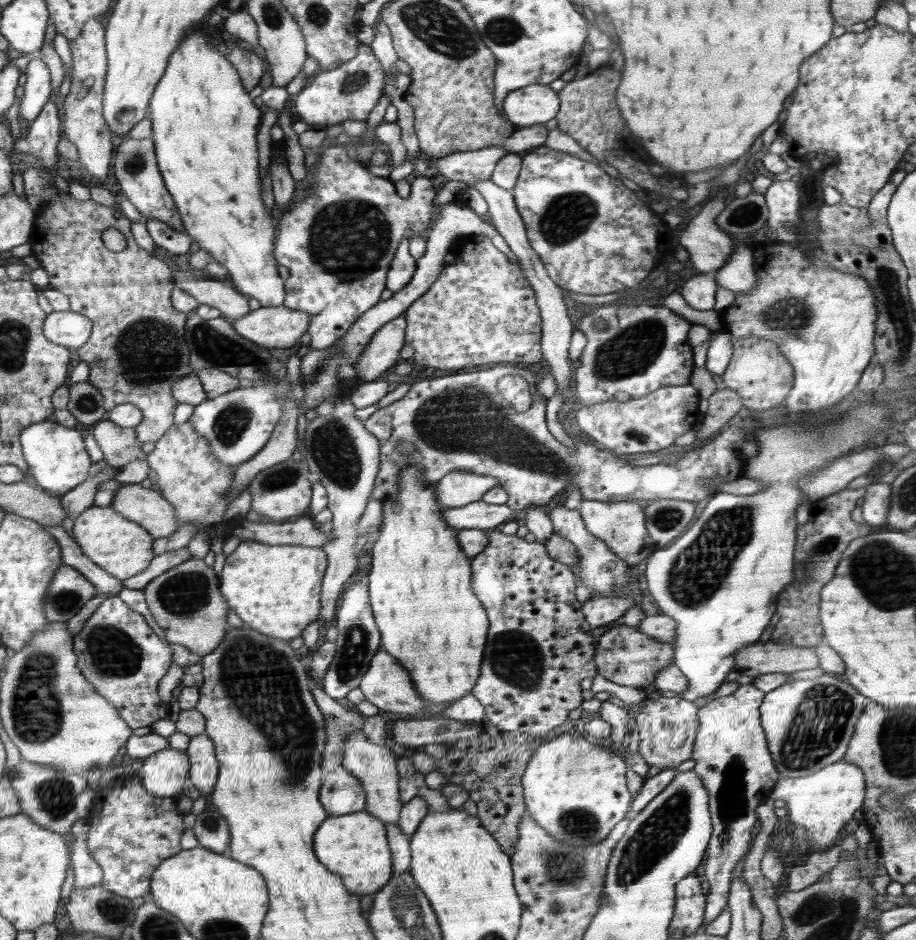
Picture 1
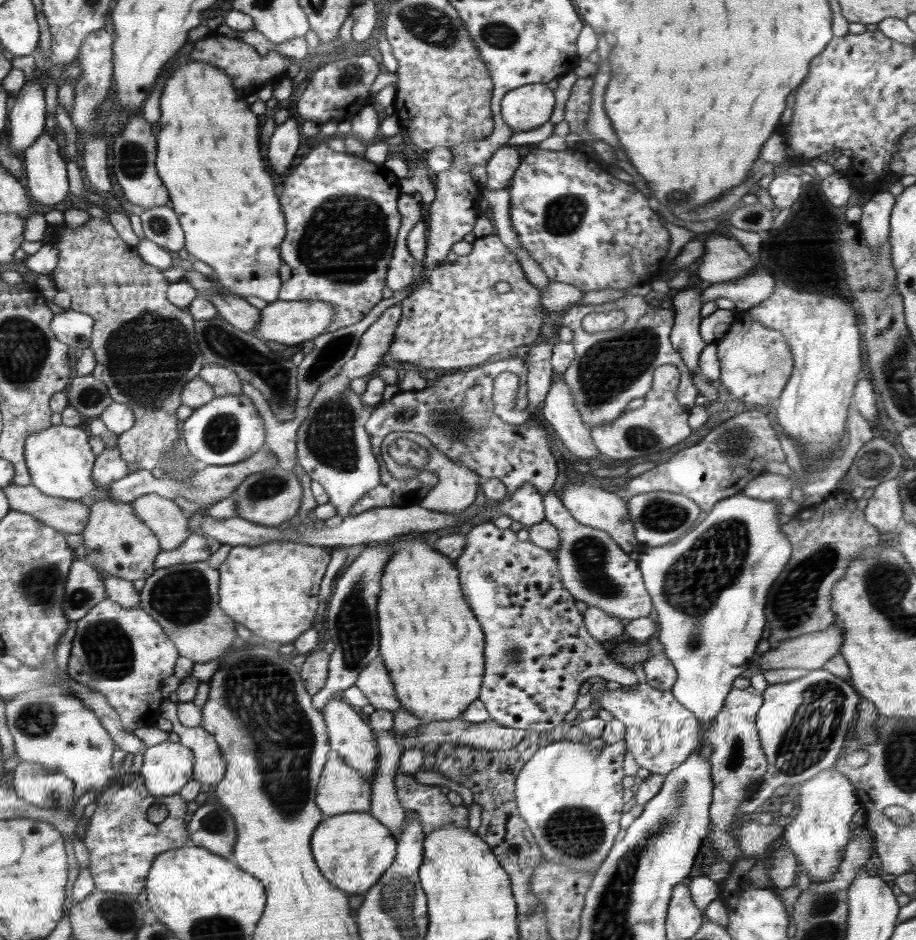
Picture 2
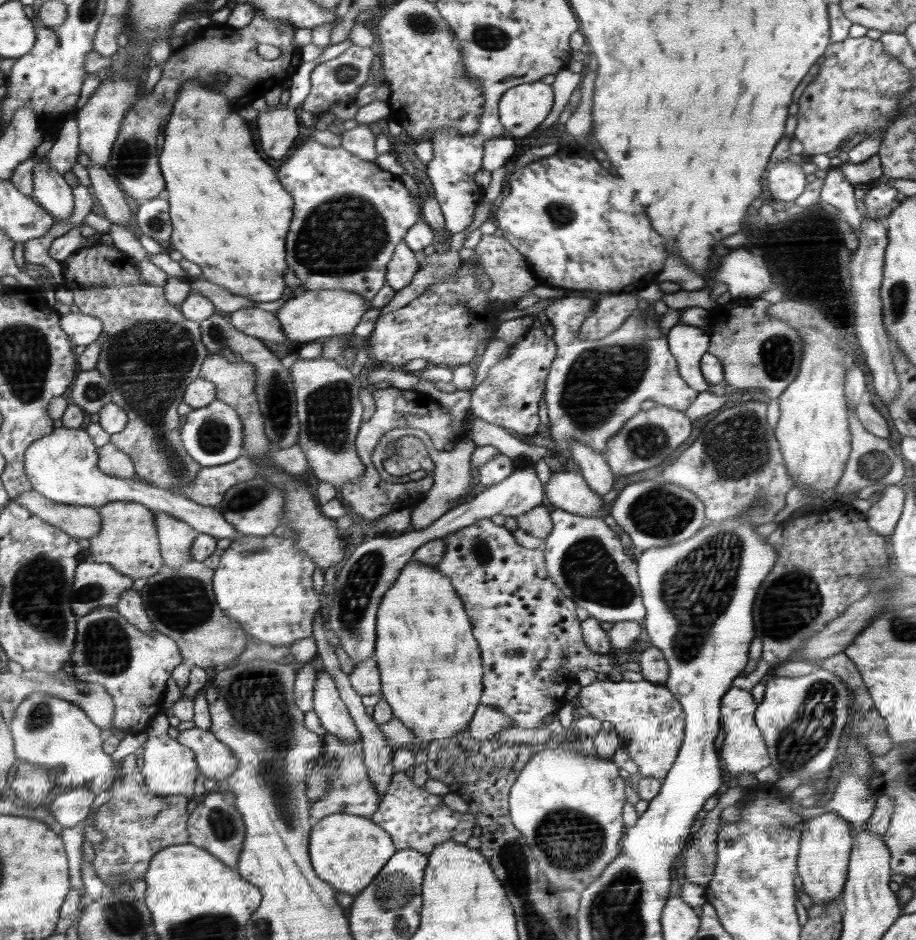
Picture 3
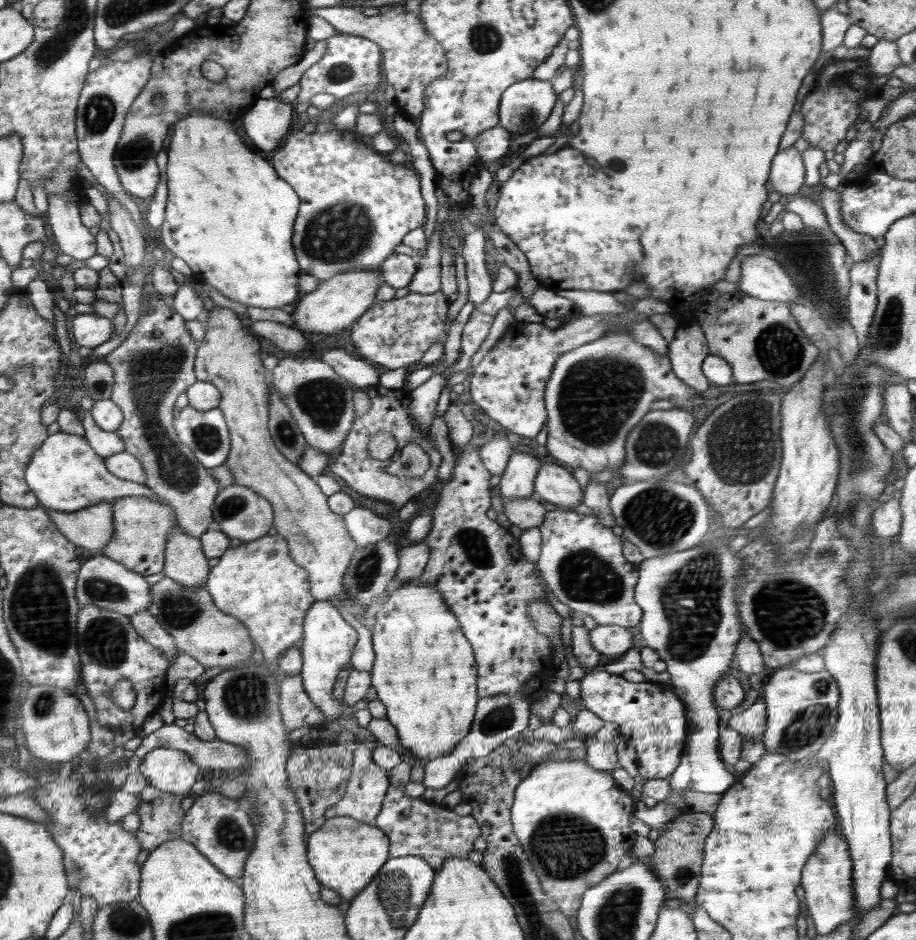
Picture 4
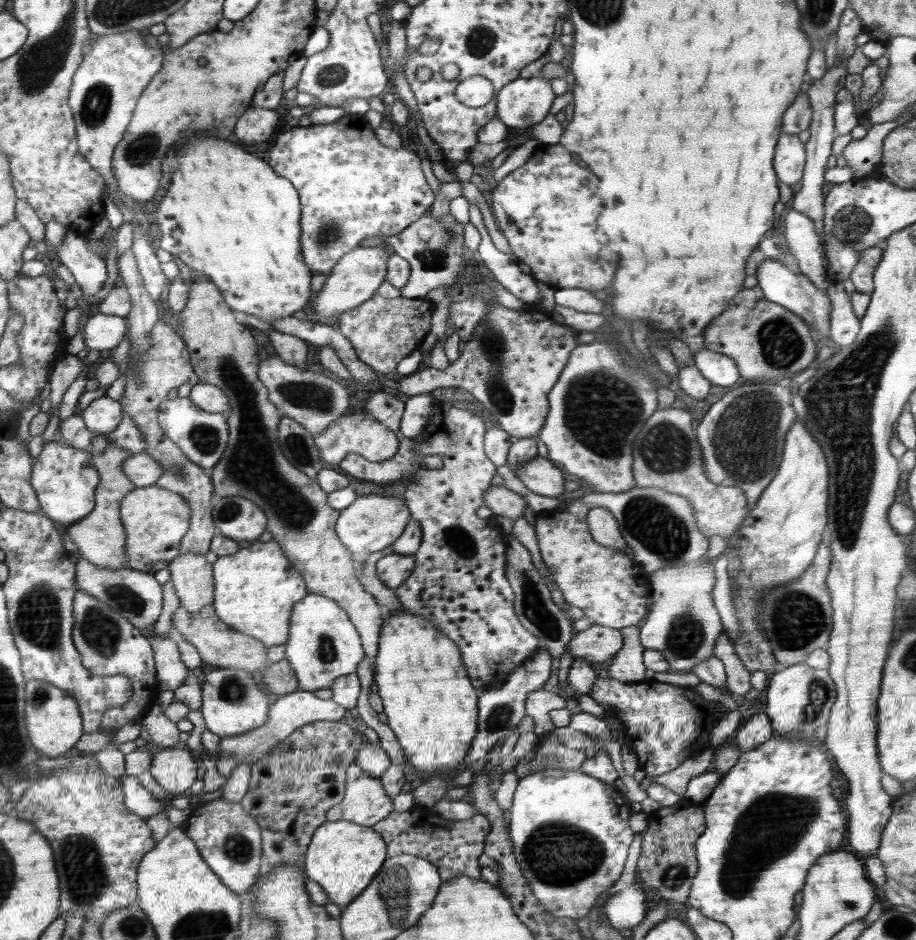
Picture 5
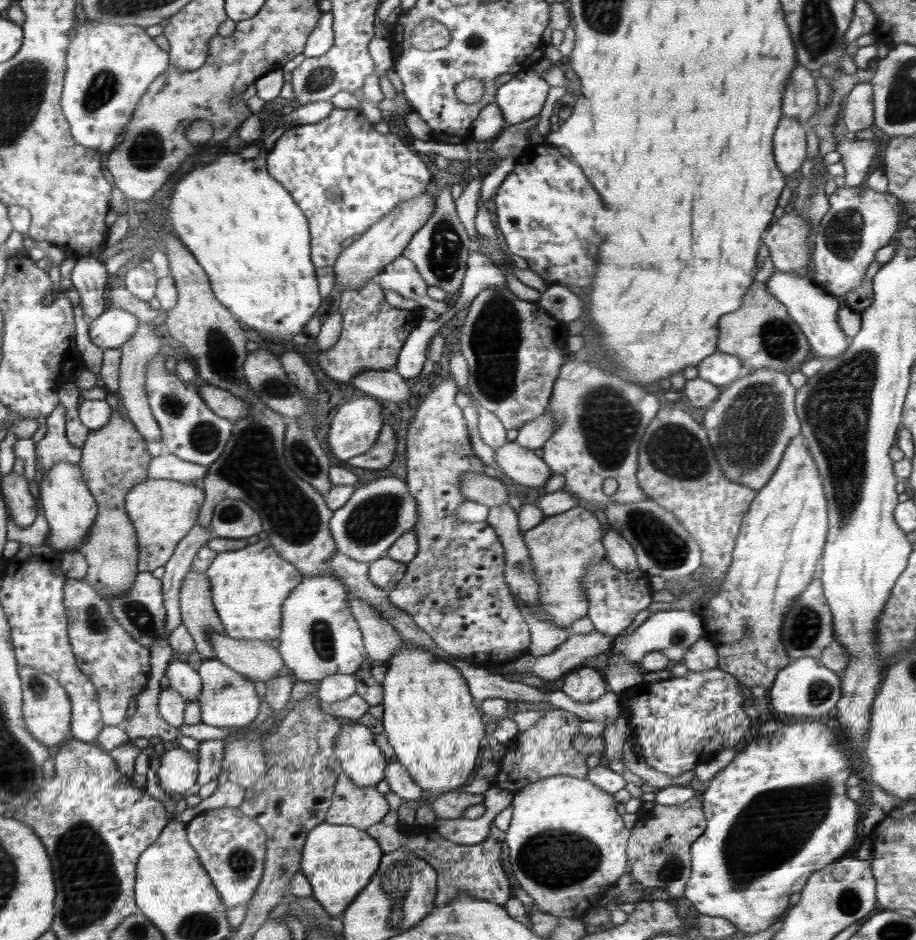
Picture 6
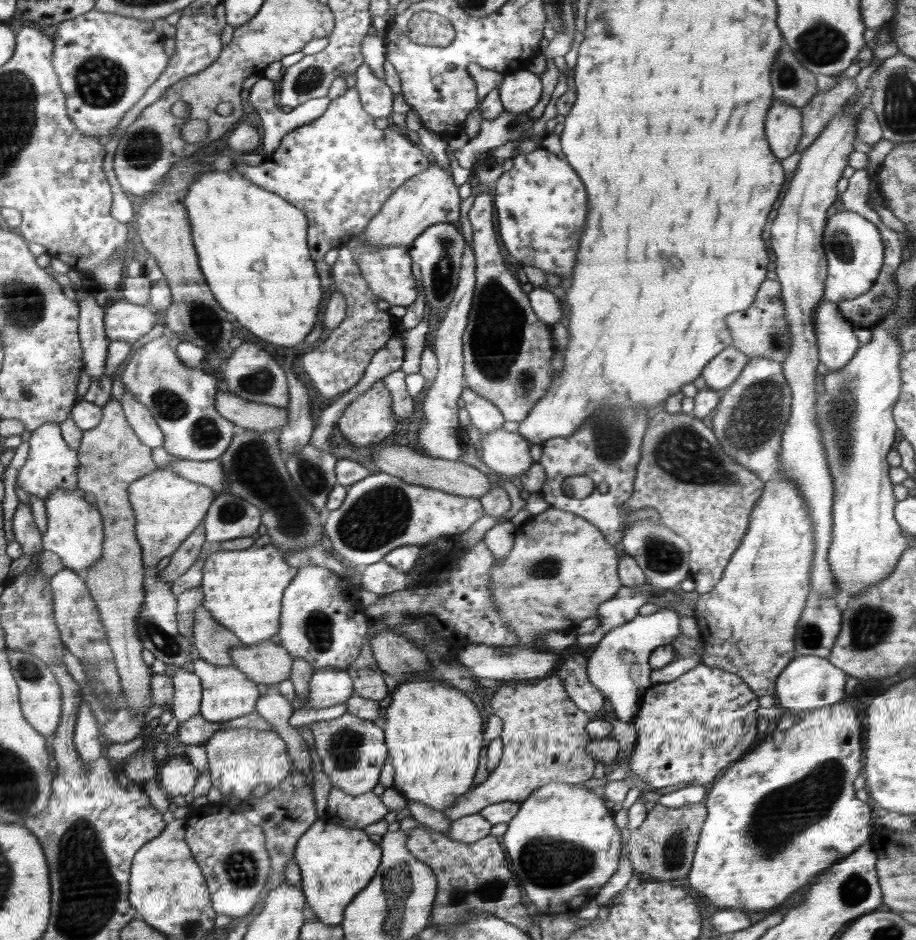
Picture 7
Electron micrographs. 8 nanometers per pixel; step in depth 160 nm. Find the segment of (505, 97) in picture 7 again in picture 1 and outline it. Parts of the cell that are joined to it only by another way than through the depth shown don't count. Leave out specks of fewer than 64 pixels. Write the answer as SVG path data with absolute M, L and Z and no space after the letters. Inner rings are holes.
M532 85L512 91L503 102L504 116L517 129L545 125L558 112L559 94L548 85Z

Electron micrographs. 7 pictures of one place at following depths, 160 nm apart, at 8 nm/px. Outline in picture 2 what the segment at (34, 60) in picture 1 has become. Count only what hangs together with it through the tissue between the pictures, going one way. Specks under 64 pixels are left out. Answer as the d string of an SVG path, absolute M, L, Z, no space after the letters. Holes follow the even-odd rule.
M40 80L24 81L24 86L16 93L16 102L14 107L8 112L8 124L10 128L10 146L11 150L22 156L23 152L32 146L36 139L44 134L50 121L45 113L45 95Z

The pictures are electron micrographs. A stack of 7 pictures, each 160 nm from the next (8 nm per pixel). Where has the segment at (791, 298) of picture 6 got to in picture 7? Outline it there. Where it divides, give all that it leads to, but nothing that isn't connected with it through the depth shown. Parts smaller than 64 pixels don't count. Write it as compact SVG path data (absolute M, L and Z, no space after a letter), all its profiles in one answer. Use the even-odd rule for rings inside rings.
M823 298L819 306L816 307L813 327L816 343L818 343L819 361L823 362L830 371L840 370L861 348L852 324L844 318L836 303L826 302Z

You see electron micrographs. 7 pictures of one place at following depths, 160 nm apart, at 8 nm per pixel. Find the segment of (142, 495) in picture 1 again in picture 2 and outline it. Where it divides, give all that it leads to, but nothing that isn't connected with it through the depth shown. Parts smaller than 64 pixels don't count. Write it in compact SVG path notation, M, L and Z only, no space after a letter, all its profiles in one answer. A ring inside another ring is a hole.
M148 493L135 498L131 504L139 519L145 521L148 528L159 537L162 550L182 547L182 542L192 534L189 518L186 518L180 506L169 498Z

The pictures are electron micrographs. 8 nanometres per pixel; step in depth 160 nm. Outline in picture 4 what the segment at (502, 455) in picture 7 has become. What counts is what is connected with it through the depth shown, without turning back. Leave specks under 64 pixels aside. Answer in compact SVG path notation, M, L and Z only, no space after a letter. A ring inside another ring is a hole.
M545 462L539 467L534 490L549 507L570 509L584 500L584 492L574 475L556 463Z

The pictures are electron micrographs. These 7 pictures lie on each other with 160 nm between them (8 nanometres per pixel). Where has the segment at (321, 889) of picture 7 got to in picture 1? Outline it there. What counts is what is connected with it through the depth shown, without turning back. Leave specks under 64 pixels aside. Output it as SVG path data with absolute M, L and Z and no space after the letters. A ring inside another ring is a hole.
M365 810L330 816L316 832L316 856L330 872L336 872L348 884L348 892L358 895L378 892L394 878L394 854L387 840L387 828L379 817Z

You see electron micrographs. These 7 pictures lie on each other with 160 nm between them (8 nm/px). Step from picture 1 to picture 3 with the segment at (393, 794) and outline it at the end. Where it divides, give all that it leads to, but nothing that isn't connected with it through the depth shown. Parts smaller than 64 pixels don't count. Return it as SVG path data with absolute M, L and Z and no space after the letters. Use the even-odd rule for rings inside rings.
M317 660L317 676L314 683L313 710L319 716L321 725L340 742L351 746L361 744L361 734L350 716L347 706L339 696L334 679L323 670Z

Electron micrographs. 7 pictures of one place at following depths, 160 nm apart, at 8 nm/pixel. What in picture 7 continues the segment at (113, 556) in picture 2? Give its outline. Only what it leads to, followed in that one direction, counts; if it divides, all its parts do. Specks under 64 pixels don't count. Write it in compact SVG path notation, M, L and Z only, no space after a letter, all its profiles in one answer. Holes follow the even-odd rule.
M162 468L135 480L130 486L130 501L136 513L136 536L143 546L144 565L154 568L159 561L175 554L203 522L215 497L216 492L208 485L198 484Z

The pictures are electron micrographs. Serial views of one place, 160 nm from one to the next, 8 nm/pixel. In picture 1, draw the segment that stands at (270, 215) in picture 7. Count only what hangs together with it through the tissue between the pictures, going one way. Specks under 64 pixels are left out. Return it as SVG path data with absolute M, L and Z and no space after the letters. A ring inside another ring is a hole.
M196 31L196 34L186 36L169 62L167 74L159 81L152 96L149 118L155 155L160 156L159 169L167 191L174 197L186 234L198 242L200 249L209 252L214 261L226 266L228 282L239 293L256 298L262 307L282 306L287 292L284 292L284 279L280 278L277 269L279 261L272 258L276 228L272 216L266 214L260 196L256 132L262 114L246 94L238 70L223 53L210 46L206 34Z

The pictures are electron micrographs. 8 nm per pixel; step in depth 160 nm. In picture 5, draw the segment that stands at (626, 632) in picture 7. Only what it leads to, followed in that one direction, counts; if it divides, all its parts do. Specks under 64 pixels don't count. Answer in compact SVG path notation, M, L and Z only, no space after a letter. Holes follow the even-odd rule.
M704 558L688 565L664 566L649 574L650 606L646 622L640 629L640 642L645 649L660 651L672 671L689 672L708 660L714 655L716 638L724 632L710 596L716 583L714 570L714 564Z

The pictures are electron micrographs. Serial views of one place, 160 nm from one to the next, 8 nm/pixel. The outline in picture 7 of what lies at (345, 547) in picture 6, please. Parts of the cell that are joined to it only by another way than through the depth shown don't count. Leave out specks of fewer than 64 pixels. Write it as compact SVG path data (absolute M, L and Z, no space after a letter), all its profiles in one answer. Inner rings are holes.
M374 472L347 487L344 502L327 513L325 534L342 559L354 565L380 563L396 548L422 547L431 540L465 532L486 514L482 502L424 485L408 484L387 472Z

